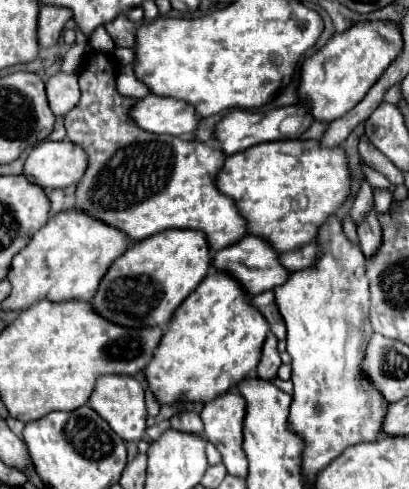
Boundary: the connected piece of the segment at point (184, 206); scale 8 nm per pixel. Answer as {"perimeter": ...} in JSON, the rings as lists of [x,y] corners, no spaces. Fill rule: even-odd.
{"perimeter":[[[93,50],[85,54],[83,66],[85,68],[79,74],[81,100],[73,110],[65,114],[67,138],[87,152],[87,162],[89,162],[83,178],[77,184],[75,210],[85,212],[95,220],[101,220],[103,224],[121,230],[129,238],[129,242],[145,240],[169,228],[189,228],[189,230],[201,230],[207,238],[209,250],[217,252],[243,238],[247,234],[247,226],[243,224],[243,218],[237,214],[235,202],[223,196],[215,188],[215,172],[219,172],[225,160],[223,152],[213,150],[211,146],[197,140],[181,140],[177,136],[149,134],[143,132],[141,128],[135,128],[135,122],[129,120],[127,116],[135,98],[125,98],[115,90],[117,62],[113,54],[103,54]]]}

